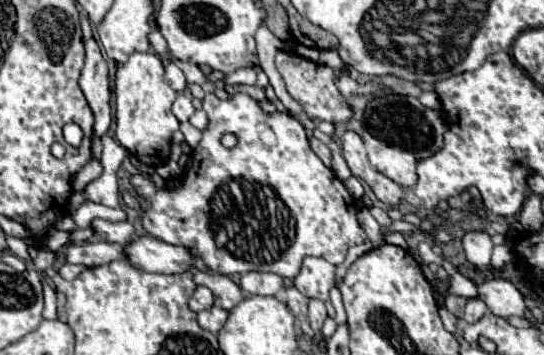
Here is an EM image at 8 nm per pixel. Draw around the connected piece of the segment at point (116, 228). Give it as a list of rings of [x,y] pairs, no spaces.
[[[96,218],[92,222],[96,234],[106,240],[106,242],[112,242],[112,244],[118,244],[122,248],[126,248],[130,242],[132,242],[132,236],[134,236],[134,226],[130,222],[118,222],[118,224],[112,224],[112,222],[106,222],[106,220],[100,220]]]

